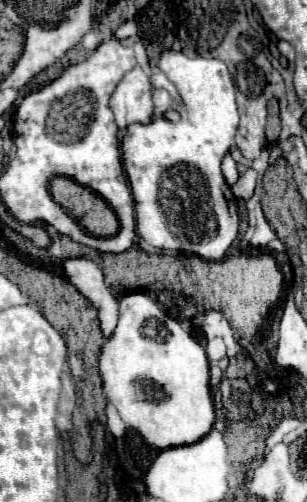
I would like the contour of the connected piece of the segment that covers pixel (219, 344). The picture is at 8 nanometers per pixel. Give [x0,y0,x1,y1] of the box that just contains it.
[205,339,226,363]

